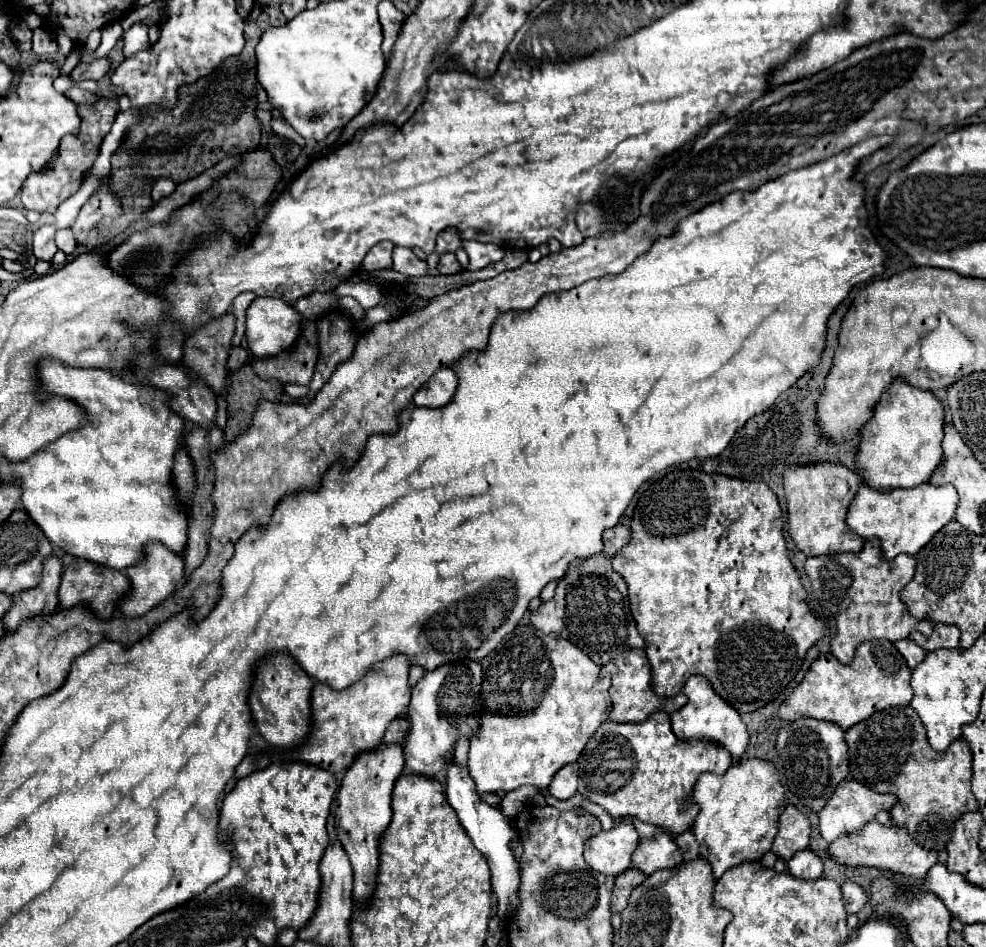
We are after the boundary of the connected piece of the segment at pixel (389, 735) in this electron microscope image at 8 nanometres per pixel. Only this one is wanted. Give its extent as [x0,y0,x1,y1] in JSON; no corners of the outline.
[382,716,410,744]

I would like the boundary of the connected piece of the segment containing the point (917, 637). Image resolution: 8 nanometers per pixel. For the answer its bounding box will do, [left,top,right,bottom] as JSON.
[908,624,960,652]

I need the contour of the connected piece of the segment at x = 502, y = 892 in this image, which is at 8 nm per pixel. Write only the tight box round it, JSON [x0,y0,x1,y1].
[446,764,520,918]

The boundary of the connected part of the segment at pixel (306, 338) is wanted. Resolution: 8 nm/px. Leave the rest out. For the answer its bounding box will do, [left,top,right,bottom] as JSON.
[252,322,318,384]

